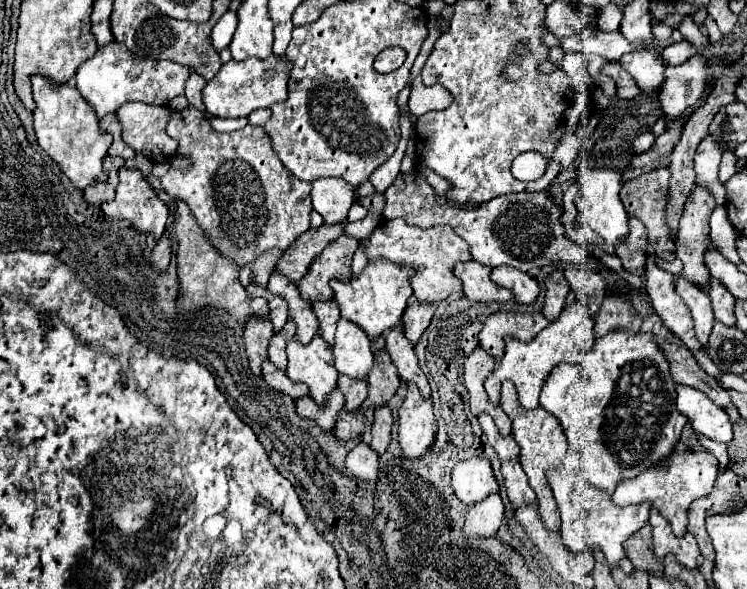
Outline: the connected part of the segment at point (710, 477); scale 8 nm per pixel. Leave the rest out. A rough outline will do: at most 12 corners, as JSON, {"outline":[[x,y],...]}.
{"outline":[[687,423],[675,453],[619,483],[617,507],[649,503],[687,533],[687,509],[711,493],[717,459]]}

